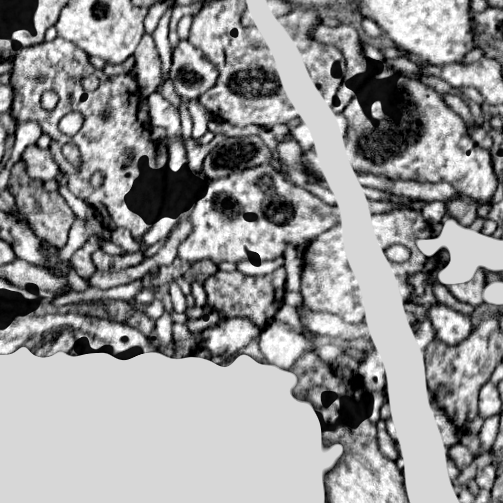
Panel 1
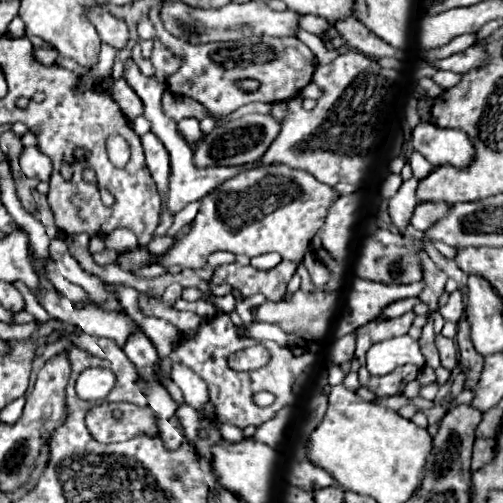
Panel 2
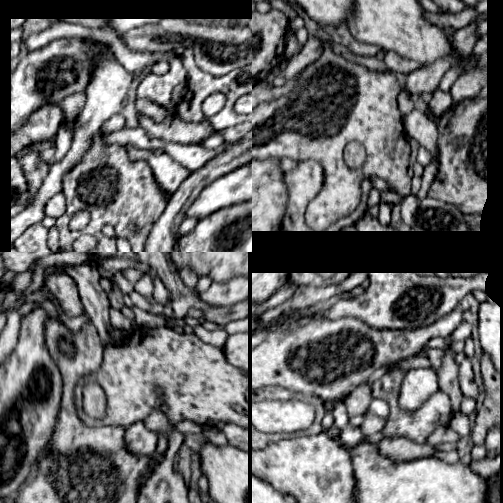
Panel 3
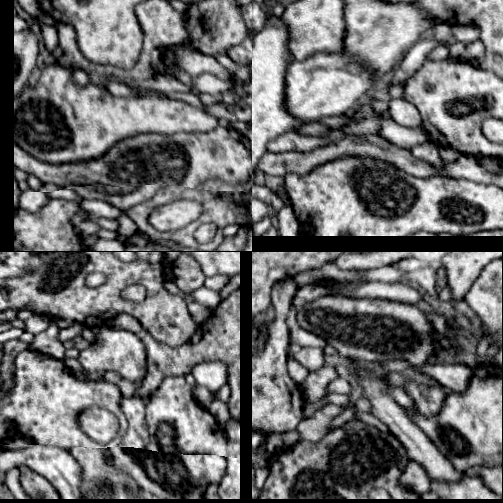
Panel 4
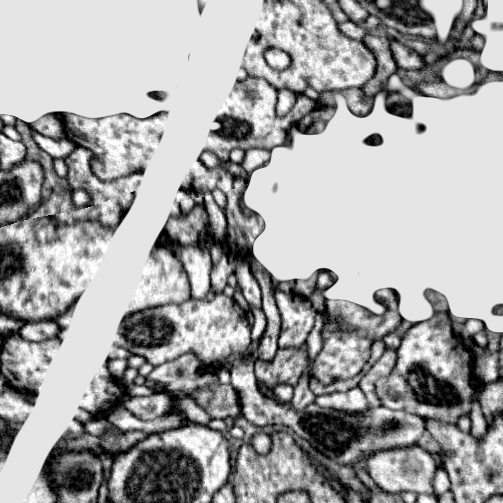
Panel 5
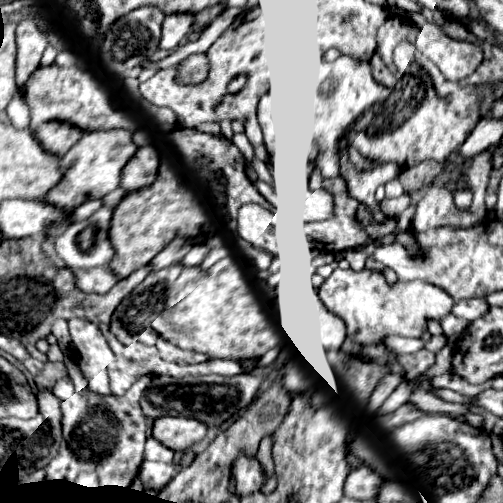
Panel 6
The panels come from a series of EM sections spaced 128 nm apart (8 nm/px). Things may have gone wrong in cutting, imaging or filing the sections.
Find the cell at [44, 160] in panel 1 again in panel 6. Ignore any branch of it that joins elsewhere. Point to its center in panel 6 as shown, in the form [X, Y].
[143, 168]

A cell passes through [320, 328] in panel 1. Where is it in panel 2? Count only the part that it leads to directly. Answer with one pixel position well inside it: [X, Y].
[270, 210]

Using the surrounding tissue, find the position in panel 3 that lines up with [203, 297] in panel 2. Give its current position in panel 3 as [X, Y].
[159, 313]

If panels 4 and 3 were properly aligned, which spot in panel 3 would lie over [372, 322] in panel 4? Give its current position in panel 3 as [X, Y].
[86, 53]

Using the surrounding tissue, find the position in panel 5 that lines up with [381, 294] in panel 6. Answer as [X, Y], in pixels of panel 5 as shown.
[193, 327]

